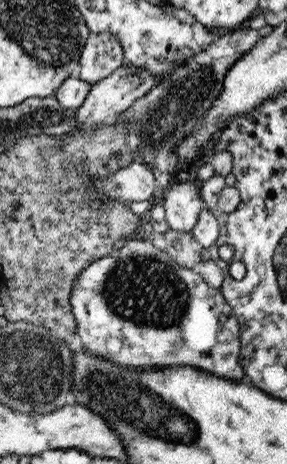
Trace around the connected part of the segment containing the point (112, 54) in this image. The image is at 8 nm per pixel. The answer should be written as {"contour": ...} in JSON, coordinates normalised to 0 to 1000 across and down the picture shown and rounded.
{"contour":[[[314,71],[279,119],[272,168],[286,168],[321,188],[425,142],[425,127],[425,97],[404,73]]]}

